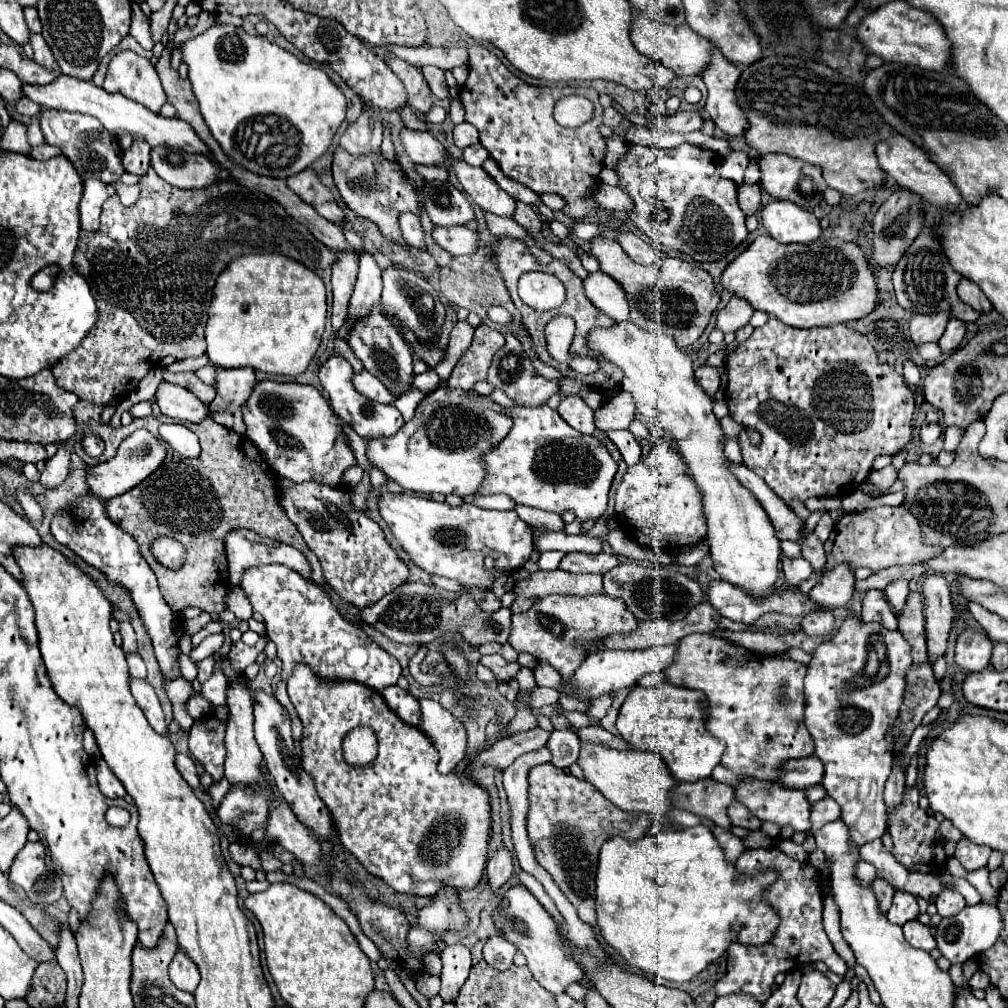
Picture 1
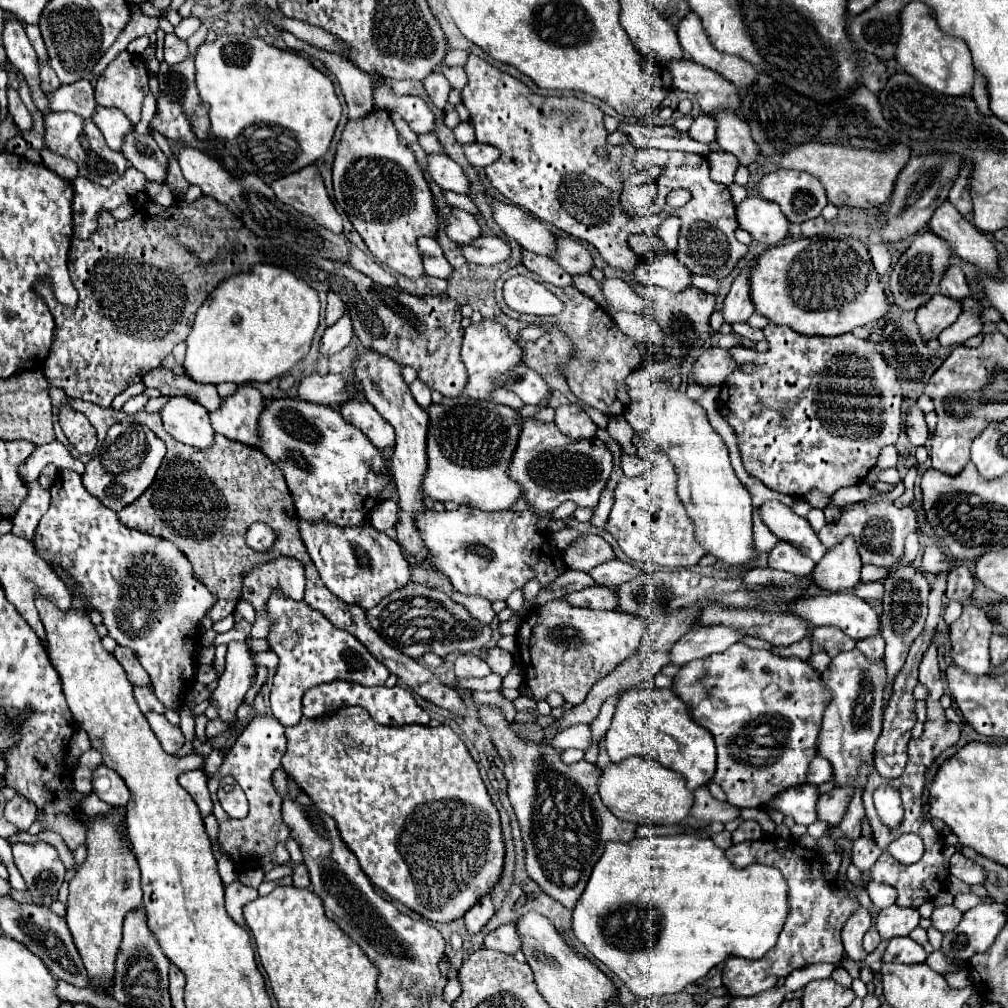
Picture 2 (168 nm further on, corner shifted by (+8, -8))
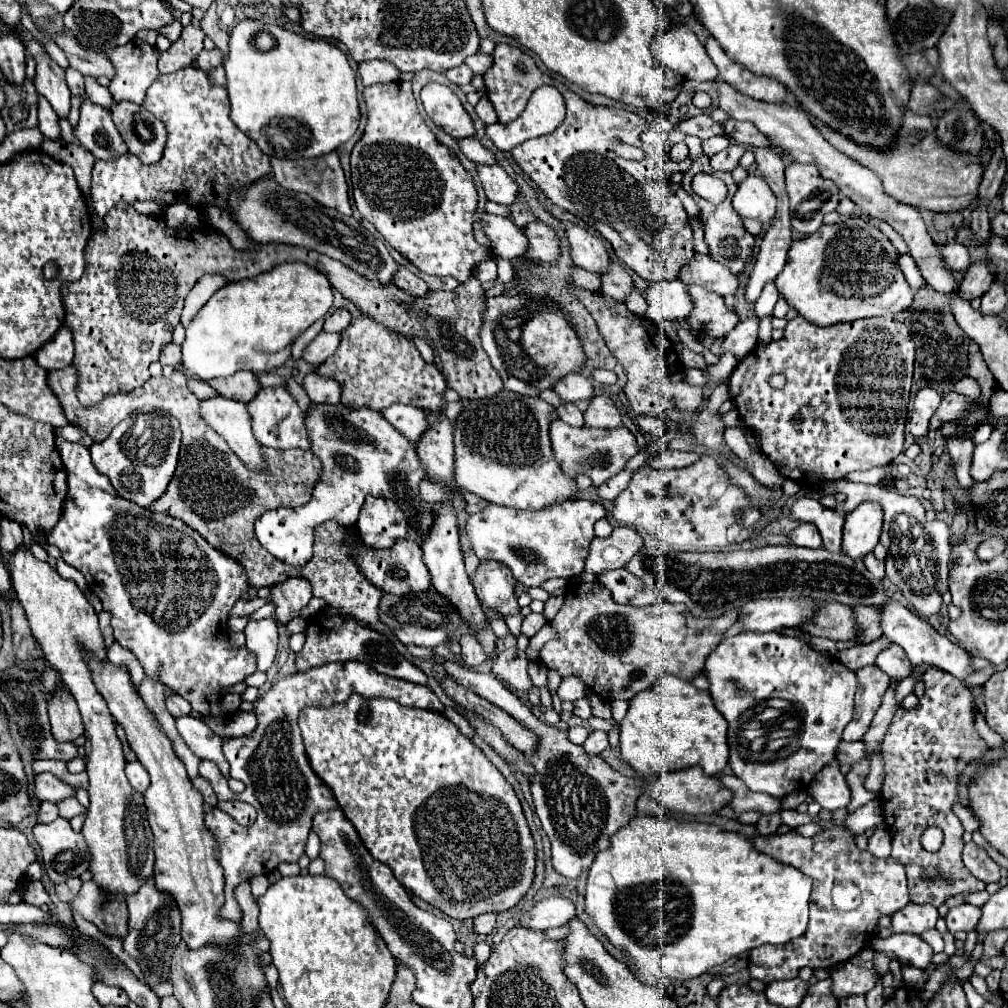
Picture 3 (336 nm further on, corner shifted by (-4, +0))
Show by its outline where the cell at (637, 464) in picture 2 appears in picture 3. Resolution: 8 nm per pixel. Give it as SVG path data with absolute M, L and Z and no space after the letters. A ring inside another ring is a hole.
M665 450L661 452L651 466L657 470L667 470L667 468L685 468L695 464L697 460L701 460L701 454L697 452L675 452L675 450Z

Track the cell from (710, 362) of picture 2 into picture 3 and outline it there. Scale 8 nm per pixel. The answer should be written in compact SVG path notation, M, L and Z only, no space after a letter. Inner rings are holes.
M755 316L753 318L747 318L747 320L741 320L729 332L729 336L725 338L723 350L733 352L737 358L747 356L757 346L757 332L759 332L759 320Z

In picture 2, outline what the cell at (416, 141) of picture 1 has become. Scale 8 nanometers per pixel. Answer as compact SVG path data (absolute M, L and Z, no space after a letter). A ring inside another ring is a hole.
M427 154L427 168L429 168L431 178L443 190L453 190L453 192L459 192L459 194L467 194L469 180L465 178L459 164L455 164L449 156L445 156L445 154Z

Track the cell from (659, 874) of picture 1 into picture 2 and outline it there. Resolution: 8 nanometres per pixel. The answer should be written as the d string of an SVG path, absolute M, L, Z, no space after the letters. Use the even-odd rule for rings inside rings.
M677 834L677 836L657 836L657 838L633 838L633 842L629 842L629 844L623 844L623 842L605 844L605 852L599 858L599 862L595 864L591 878L587 882L587 888L573 910L573 932L575 932L577 940L581 940L585 944L585 948L599 962L603 962L611 972L615 972L633 994L643 996L643 998L653 998L653 996L681 992L687 984L693 984L695 980L703 978L713 966L721 964L729 956L757 960L763 954L767 954L767 950L771 950L777 944L777 936L779 936L781 926L787 916L787 908L789 908L787 906L787 882L777 868L753 864L753 866L747 866L745 870L737 870L727 860L725 852L713 844L713 840L701 840L697 836Z

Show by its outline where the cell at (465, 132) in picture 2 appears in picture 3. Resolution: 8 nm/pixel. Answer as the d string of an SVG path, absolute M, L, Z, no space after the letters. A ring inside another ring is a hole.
M483 96L483 98L479 100L479 104L475 106L475 110L477 110L479 118L481 118L485 124L493 124L493 122L497 122L495 108L493 108L493 104L489 102L489 98L487 98L487 96Z

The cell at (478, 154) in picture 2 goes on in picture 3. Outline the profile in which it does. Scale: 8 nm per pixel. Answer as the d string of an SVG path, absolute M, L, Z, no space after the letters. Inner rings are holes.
M555 86L537 88L523 114L511 124L487 126L487 136L499 150L513 150L517 144L551 134L565 120L565 102Z

